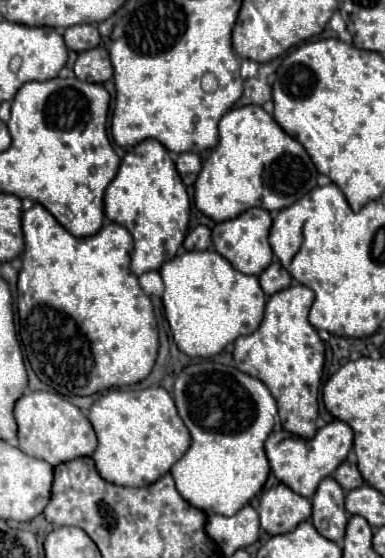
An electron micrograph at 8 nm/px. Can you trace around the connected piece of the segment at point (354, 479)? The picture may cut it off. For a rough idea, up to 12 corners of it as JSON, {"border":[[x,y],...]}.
{"border":[[347,461],[333,473],[345,491],[365,483],[357,465]]}

